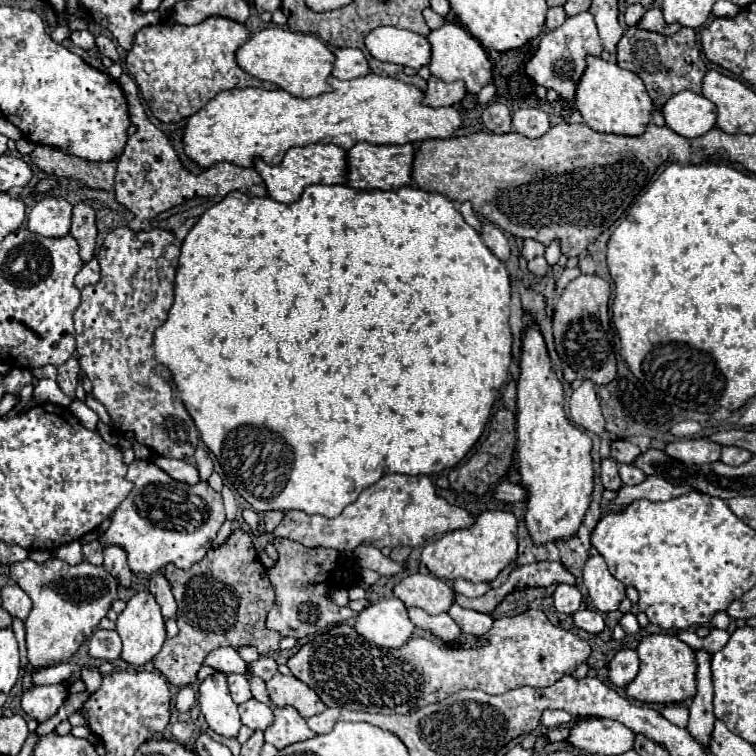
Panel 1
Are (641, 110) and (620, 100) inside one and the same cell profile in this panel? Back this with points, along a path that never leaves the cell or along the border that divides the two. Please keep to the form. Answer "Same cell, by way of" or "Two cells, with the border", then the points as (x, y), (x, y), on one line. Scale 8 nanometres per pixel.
Same cell, by way of (631, 104)

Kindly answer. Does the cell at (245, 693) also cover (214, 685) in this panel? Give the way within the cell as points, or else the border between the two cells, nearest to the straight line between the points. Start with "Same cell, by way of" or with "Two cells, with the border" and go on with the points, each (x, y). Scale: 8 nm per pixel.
Two cells, with the border (225, 673), (227, 684), (229, 687), (229, 692), (231, 693), (231, 696), (233, 697), (235, 704), (238, 705)

